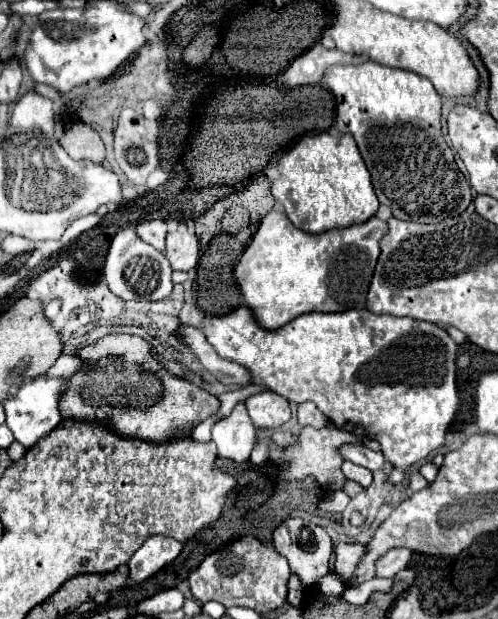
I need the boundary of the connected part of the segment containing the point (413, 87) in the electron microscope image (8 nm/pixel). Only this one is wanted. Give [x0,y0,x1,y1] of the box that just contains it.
[323,60,473,224]

